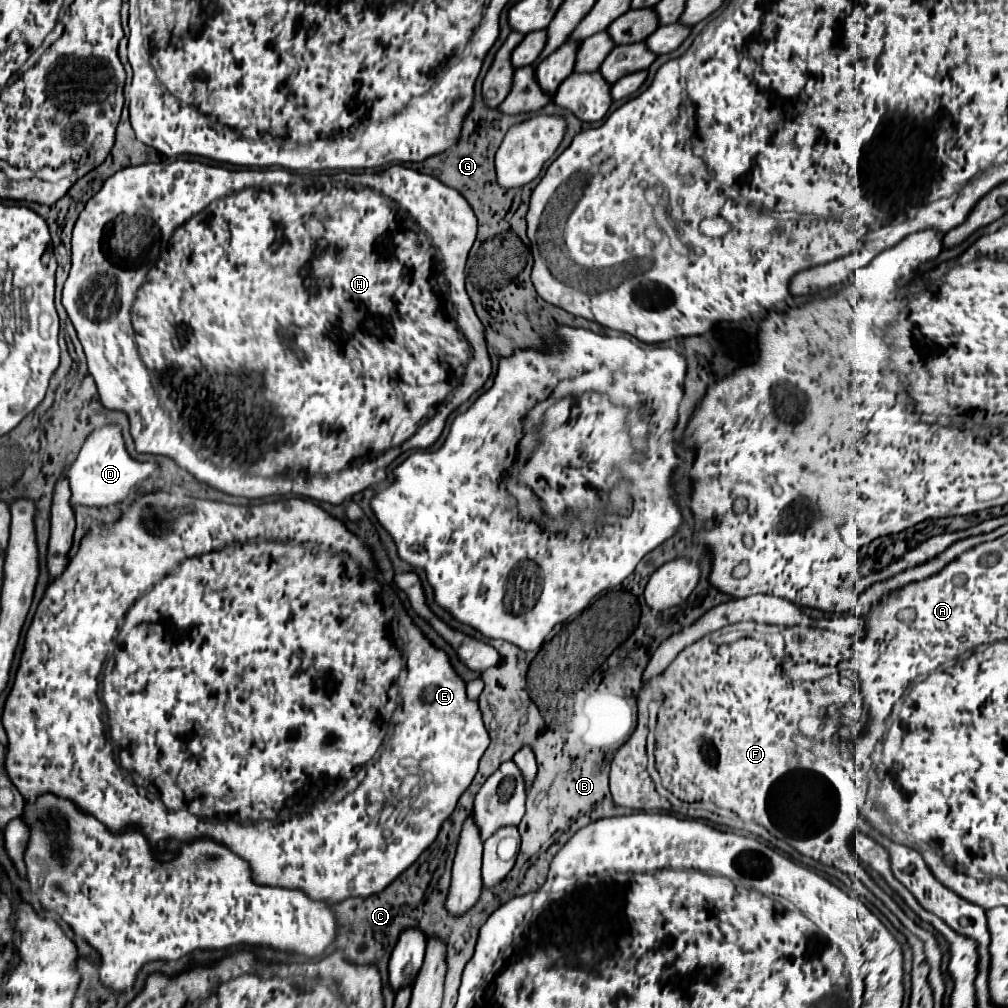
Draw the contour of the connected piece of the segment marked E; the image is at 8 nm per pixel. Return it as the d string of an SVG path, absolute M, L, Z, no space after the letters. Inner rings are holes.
M158 490L158 492L150 492L150 494L144 494L144 496L140 496L140 498L136 498L136 500L134 500L134 502L132 502L132 504L130 504L130 506L124 506L124 510L122 510L122 516L120 516L120 518L118 518L118 520L116 520L116 522L114 522L114 524L110 524L110 526L94 526L94 530L90 530L90 534L84 534L84 538L82 538L82 542L80 542L80 548L78 548L78 552L76 552L76 556L72 556L72 558L70 558L70 562L68 562L68 566L66 566L66 570L64 570L64 572L62 572L62 574L60 574L60 576L58 576L58 578L54 578L54 580L52 580L52 582L50 582L50 584L48 584L48 588L46 588L46 592L44 592L44 598L42 598L42 600L40 600L40 604L38 604L38 610L36 610L36 614L34 614L34 620L32 620L32 624L30 624L30 628L28 628L28 632L26 632L26 642L24 642L24 650L22 650L22 656L20 656L20 666L18 666L18 670L16 670L16 678L14 678L14 684L12 684L12 690L10 690L10 694L8 694L8 698L6 698L6 702L4 702L4 714L2 714L2 718L4 718L4 730L6 730L6 734L8 734L8 752L6 752L6 770L8 770L8 776L10 776L10 780L12 780L12 784L14 784L14 786L16 786L16 788L18 788L18 790L20 790L20 794L22 794L22 796L24 796L24 800L26 800L26 802L34 802L34 798L38 798L38 794L48 794L48 792L50 792L50 794L58 794L58 798L70 798L70 800L72 800L72 802L74 802L74 804L78 804L78 810L86 810L86 814L94 814L94 816L96 816L96 818L98 818L98 820L100 820L100 822L102 822L102 824L104 824L104 826L106 826L106 828L108 828L108 830L126 830L126 826L142 826L142 834L146 834L146 838L150 838L150 844L152 844L152 846L158 846L158 842L162 842L162 840L176 840L176 842L194 842L194 838L214 838L214 842L222 842L222 844L224 844L224 846L226 846L226 848L228 848L228 850L232 850L232 852L234 852L234 854L238 854L238 856L242 856L242 860L246 860L246 862L248 862L248 864L250 864L250 870L252 870L252 874L254 874L254 882L258 882L258 884L260 884L260 886L266 886L266 884L268 884L268 886L282 886L282 888L300 888L300 890L302 890L302 892L306 892L306 896L310 896L310 898L314 898L314 900L320 900L320 902L334 902L334 904L336 904L336 902L342 902L342 900L346 900L346 898L350 898L350 896L360 896L360 898L366 898L366 896L370 896L370 894L376 894L376 892L382 892L382 890L384 890L384 888L386 888L386 886L388 886L388 884L390 884L390 882L392 882L392 880L394 880L394 878L398 878L398 874L402 874L402 870L406 870L406 868L408 868L408 866L410 866L410 864L412 864L412 862L414 862L414 860L416 860L416 858L418 858L418 856L420 856L420 854L422 854L422 852L424 852L424 850L426 850L426 848L428 848L428 846L430 846L430 844L432 844L432 842L434 842L434 838L436 838L436 836L438 836L438 830L440 830L440 828L442 828L442 822L444 822L444 820L446 820L446 818L448 818L448 816L450 816L450 814L452 814L452 812L454 812L454 806L456 806L456 804L458 804L458 798L460 798L460 796L462 796L462 792L464 792L464 790L466 790L466 788L468 788L468 786L470 786L470 782L472 782L472 778L474 778L474 774L476 774L476 770L478 770L478 762L480 762L480 758L482 758L482 754L484 754L484 750L486 750L486 748L488 748L488 744L490 744L490 738L488 738L488 732L486 732L486 728L484 728L484 722L482 722L482 712L480 712L480 708L478 708L478 702L474 702L474 700L468 700L468 696L466 696L466 684L464 684L464 680L462 680L462 678L460 678L460 676L458 676L458 674L456 674L456 670L454 670L454 668L452 668L452 664L450 664L450 658L448 658L448 654L446 654L446 652L444 652L444 650L440 650L440 648L436 648L436 646L434 646L434 644L432 644L432 642L430 642L430 640L428 640L428 638L426 638L426 636L424 636L424 634L422 634L422 632L420 632L420 628L418 628L418 626L416 626L416 625L415 625L415 624L414 624L414 623L413 623L413 621L412 621L412 619L411 619L411 618L410 618L410 617L409 617L409 616L408 616L408 614L407 614L407 613L406 613L406 611L405 611L405 609L404 609L404 607L403 607L403 606L402 606L402 603L401 603L401 601L400 601L400 599L399 599L399 598L398 598L398 597L397 597L397 598L396 598L396 599L395 599L395 600L394 600L394 598L392 598L392 590L388 590L388 586L384 586L384 582L382 582L382 580L378 580L378 578L380 578L380 576L378 576L378 566L374 566L374 554L372 554L372 550L370 550L370 546L366 546L366 544L364 544L364 542L362 542L362 540L360 540L360 538L358 538L358 536L356 536L356 534L352 534L352 532L350 532L350 530L348 530L348 528L346 528L346 526L344 526L344 522L342 522L342 520L338 520L338 518L334 518L334 516L330 516L330 514L328 514L328 512L326 512L326 510L322 510L322 508L320 508L320 506L316 506L316 504L312 504L312 502L308 502L308 500L300 500L300 498L290 498L290 500L278 500L278 502L266 502L266 504L256 504L256 506L234 506L234 504L224 504L224 502L214 502L214 500L198 500L198 498L192 498L192 496L178 496L178 494L170 494L170 492L164 492L164 490ZM402 656L404 656L404 660L406 660L406 668L408 668L408 676L406 676L406 684L404 684L404 686L402 686L402 690L400 690L400 684L398 684L398 682L396 682L396 680L398 680L398 678L400 678L400 672L402 672L402 668L404 668L404 660L402 660ZM102 666L104 666L104 678L102 678L102 690L100 690L100 692L102 692L102 700L100 700L100 694L98 694L98 680L100 680L100 674L102 674ZM104 708L106 708L106 726L108 726L108 730L110 730L110 738L108 738L108 734L106 734L106 726L104 726ZM390 724L392 724L392 726L394 726L394 736L392 736L392 738L390 738L390 740L388 740L388 746L386 746L386 750L384 750L384 754L382 754L382 758L380 758L380 762L376 762L376 764L374 764L374 766L368 766L368 770L366 770L366 778L364 778L364 780L362 780L362 784L360 784L360 786L358 786L358 788L356 788L356 790L354 790L354 792L352 792L352 794L348 794L348 796L344 796L344 800L342 800L342 802L334 802L334 800L332 800L332 796L334 796L334 792L336 792L336 786L338 786L338 782L340 782L340 780L348 780L348 778L350 778L350 776L352 776L352 770L354 770L354 774L356 774L356 772L358 772L358 768L362 768L362 766L366 766L366 764L368 764L368 762L370 762L370 760L372 760L372 758L374 758L374 754L376 754L376 752L378 752L378 748L380 748L380 746L382 746L382 742L384 742L384 736L386 736L386 728L388 728L388 726L390 726ZM122 768L124 768L124 770L126 770L126 772L128 772L128 774L130 774L130 778L132 778L132 780L128 780L128 778L126 778L126 776L124 776L124 774L122 774L122 772L124 772L124 770L122 770ZM406 774L418 774L418 776L420 776L420 786L422 786L422 788L420 788L420 794L418 794L418 796L416 796L416 800L414 800L414 802L412 802L412 804L410 804L410 810L406 810L406 814L404 814L404 818L402 818L402 816L400 816L400 810L396 810L396 812L394 812L394 814L392 814L392 816L390 816L390 820L388 820L388 822L386 822L386 826L380 826L380 824L378 824L378 820L380 820L380 818L378 818L378 816L376 816L376 818L372 818L372 820L370 820L370 818L368 818L368 814L366 814L366 808L368 808L368 806L370 806L370 804L372 804L372 802L390 802L390 800L392 800L392 796L394 796L394 792L396 792L396 790L398 790L398 788L400 788L400 784L402 784L402 778L404 778L404 776L406 776Z

